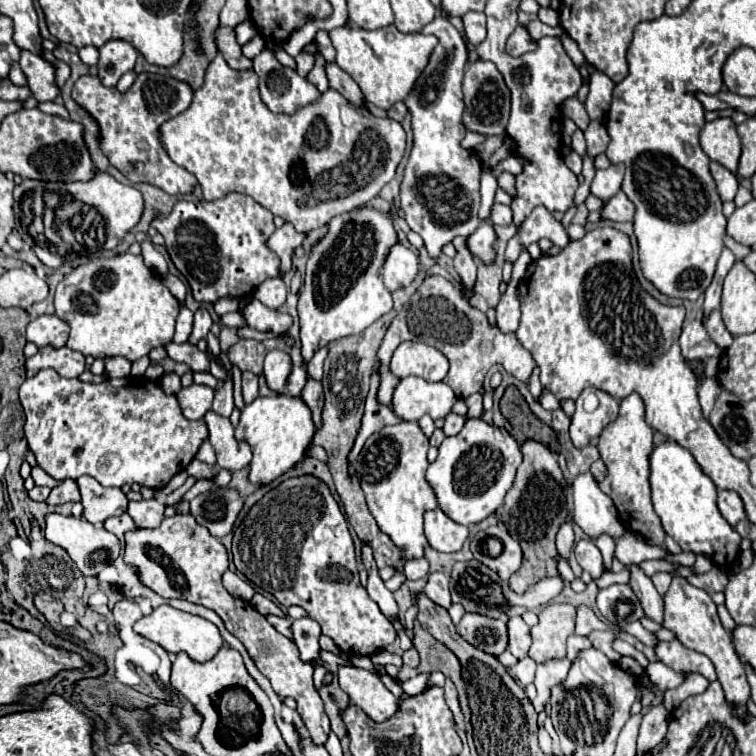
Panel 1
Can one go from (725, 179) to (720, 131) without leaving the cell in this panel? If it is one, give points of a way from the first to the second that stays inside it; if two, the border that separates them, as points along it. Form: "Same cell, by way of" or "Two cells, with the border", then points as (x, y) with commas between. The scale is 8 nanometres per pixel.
Two cells, with the border (710, 162), (716, 161), (717, 163), (723, 165), (723, 167), (726, 167), (729, 171), (732, 171), (734, 174), (736, 174)

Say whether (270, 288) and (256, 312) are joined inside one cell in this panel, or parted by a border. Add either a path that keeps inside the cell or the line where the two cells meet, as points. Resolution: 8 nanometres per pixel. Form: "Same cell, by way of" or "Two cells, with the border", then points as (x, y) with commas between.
Two cells, with the border (253, 298), (258, 299), (259, 301), (261, 301), (261, 303), (263, 303), (263, 305), (266, 305), (271, 309), (280, 310)

